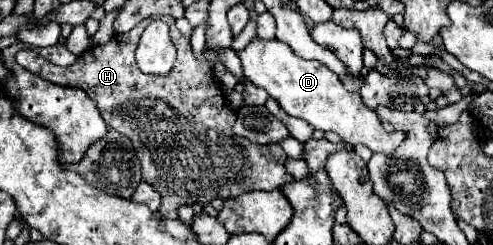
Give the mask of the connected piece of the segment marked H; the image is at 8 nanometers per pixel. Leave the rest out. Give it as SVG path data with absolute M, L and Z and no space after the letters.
M175 26L169 30L171 32L171 40L177 48L177 62L171 70L171 74L167 76L147 76L137 68L135 62L135 48L137 48L137 40L141 36L141 28L133 28L127 34L115 34L107 44L99 46L91 46L89 50L85 50L75 64L71 66L57 66L41 56L37 56L33 50L21 50L17 52L17 62L27 68L29 72L55 82L55 84L63 84L63 86L75 86L87 92L87 96L97 104L101 118L105 120L105 124L121 134L125 134L131 142L133 148L137 152L139 164L141 164L141 174L143 180L153 186L163 202L159 208L159 214L163 218L179 218L177 208L181 204L209 204L213 198L237 198L245 192L253 192L253 190L277 190L281 186L285 186L287 182L293 182L293 176L287 172L285 162L287 162L287 154L283 152L283 148L279 144L271 144L271 146L255 146L253 142L247 142L245 138L239 138L231 126L235 122L235 110L227 106L225 102L225 94L219 88L219 82L213 76L213 66L211 62L203 66L203 62L199 62L193 56L189 38L183 36Z

